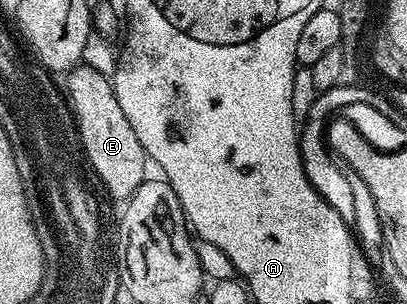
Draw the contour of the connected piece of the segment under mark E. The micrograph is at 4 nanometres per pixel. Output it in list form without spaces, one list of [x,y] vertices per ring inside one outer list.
[[[77,65],[67,72],[66,78],[68,78],[66,98],[76,120],[76,130],[80,132],[80,144],[84,146],[87,166],[105,192],[109,191],[114,198],[120,199],[119,201],[126,201],[146,178],[146,172],[144,172],[146,156],[138,141],[138,133],[134,133],[130,121],[126,121],[126,113],[122,113],[122,105],[118,105],[118,97],[114,93],[109,76],[103,75],[94,68]]]

